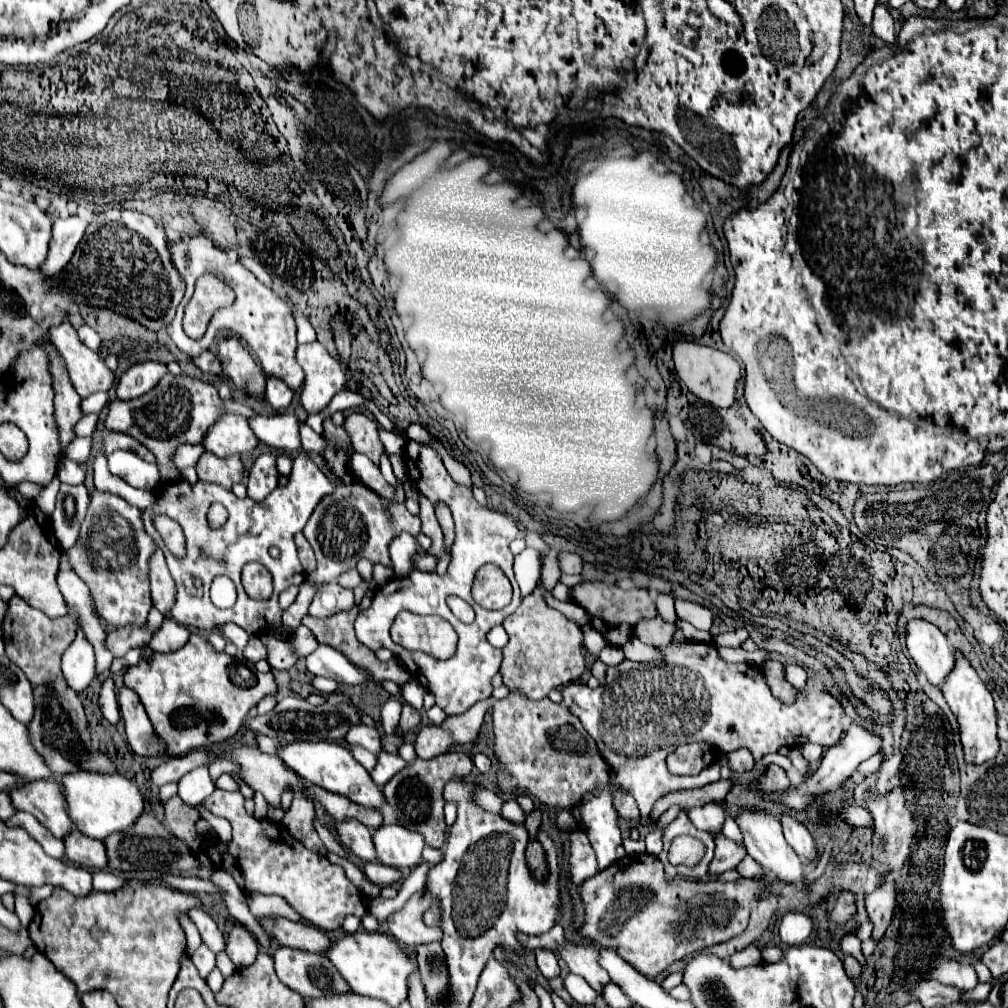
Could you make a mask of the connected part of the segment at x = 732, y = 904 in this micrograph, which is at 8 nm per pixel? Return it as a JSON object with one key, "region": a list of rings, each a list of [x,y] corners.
{"region":[[[647,853],[615,861],[597,875],[585,879],[579,889],[585,907],[585,919],[579,929],[581,937],[595,947],[613,947],[625,961],[649,977],[657,977],[671,963],[695,951],[743,933],[749,921],[749,903],[757,899],[765,887],[761,879],[739,879],[729,883],[719,879],[693,881],[675,877],[667,883],[661,861]]]}

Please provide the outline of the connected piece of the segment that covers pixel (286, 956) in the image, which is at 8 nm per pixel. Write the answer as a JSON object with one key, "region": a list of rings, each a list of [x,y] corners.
{"region":[[[279,947],[273,955],[275,961],[275,971],[277,977],[293,991],[297,991],[303,999],[317,999],[321,995],[335,995],[335,993],[347,993],[351,991],[349,985],[345,983],[343,975],[329,963],[329,957],[323,953],[307,953],[299,949],[289,949],[289,947]]]}

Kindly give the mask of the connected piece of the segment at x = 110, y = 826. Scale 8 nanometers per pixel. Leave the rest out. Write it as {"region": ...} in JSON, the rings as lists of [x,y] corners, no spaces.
{"region":[[[77,771],[63,777],[63,787],[65,787],[69,817],[73,819],[77,829],[87,837],[105,839],[111,833],[127,831],[133,825],[133,821],[137,821],[139,815],[143,815],[145,799],[137,789],[137,785],[133,785],[123,775],[99,775],[99,773]]]}

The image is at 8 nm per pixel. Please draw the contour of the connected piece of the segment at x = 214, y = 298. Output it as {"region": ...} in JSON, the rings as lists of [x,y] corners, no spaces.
{"region":[[[207,273],[207,275],[199,277],[195,295],[185,309],[185,319],[183,319],[185,333],[193,339],[203,337],[211,315],[219,307],[231,305],[233,301],[235,301],[235,293],[223,281],[219,281],[215,275]]]}

